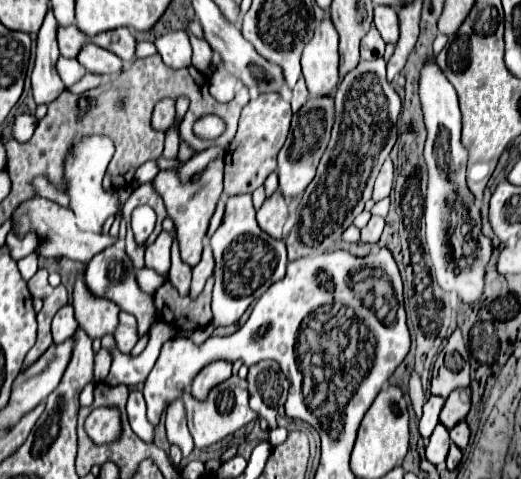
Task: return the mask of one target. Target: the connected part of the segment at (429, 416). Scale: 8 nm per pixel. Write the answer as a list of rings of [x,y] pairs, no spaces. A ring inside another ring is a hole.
[[[430,395],[430,399],[426,401],[426,405],[424,405],[424,415],[422,415],[422,419],[420,419],[420,435],[424,437],[424,439],[428,439],[430,435],[432,435],[432,431],[434,431],[434,427],[438,425],[438,421],[440,421],[440,411],[442,411],[442,407],[444,407],[444,397],[436,397],[436,395]]]

